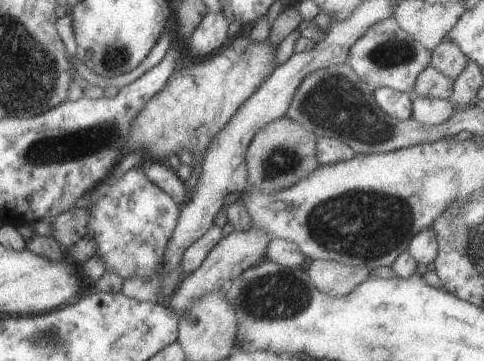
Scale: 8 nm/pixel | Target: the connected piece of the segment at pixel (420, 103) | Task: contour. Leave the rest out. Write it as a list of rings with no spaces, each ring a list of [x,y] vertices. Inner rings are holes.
[[[414,91],[410,93],[413,105],[413,118],[420,123],[437,126],[452,117],[456,111],[450,99],[423,98],[416,95]]]

